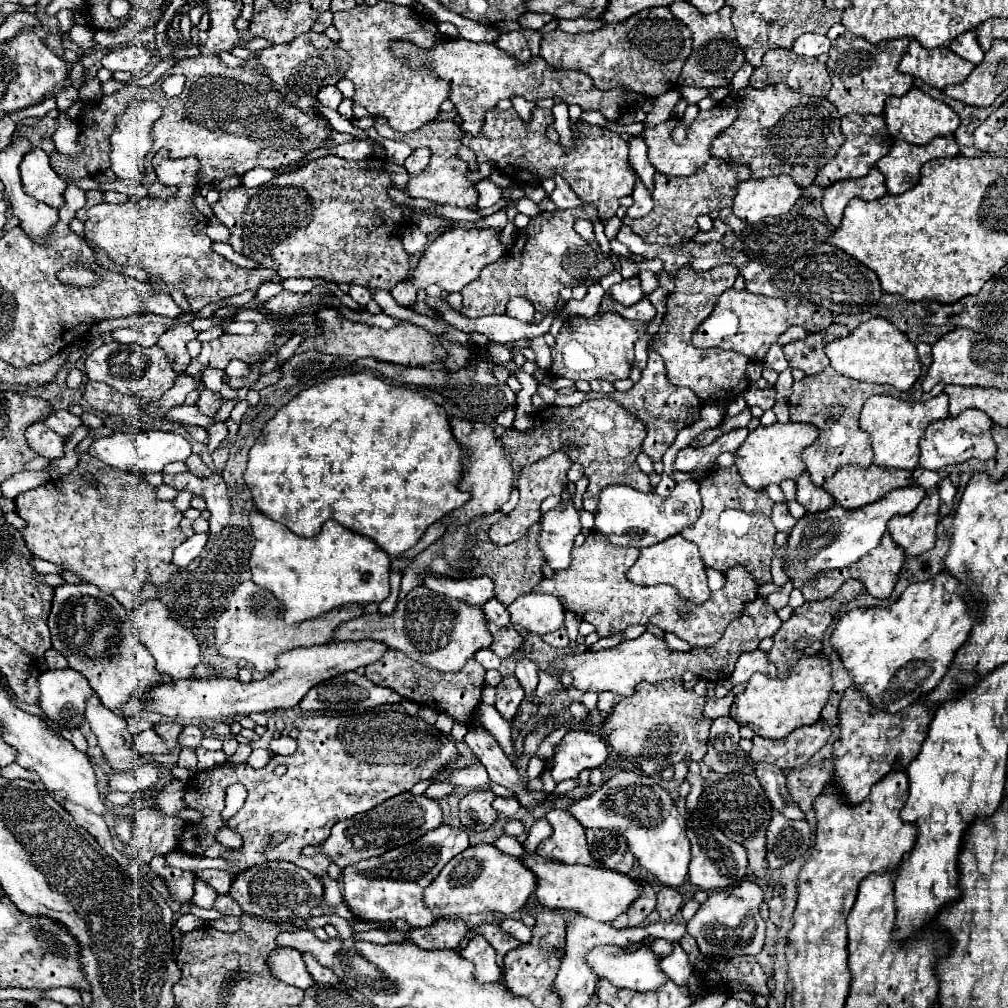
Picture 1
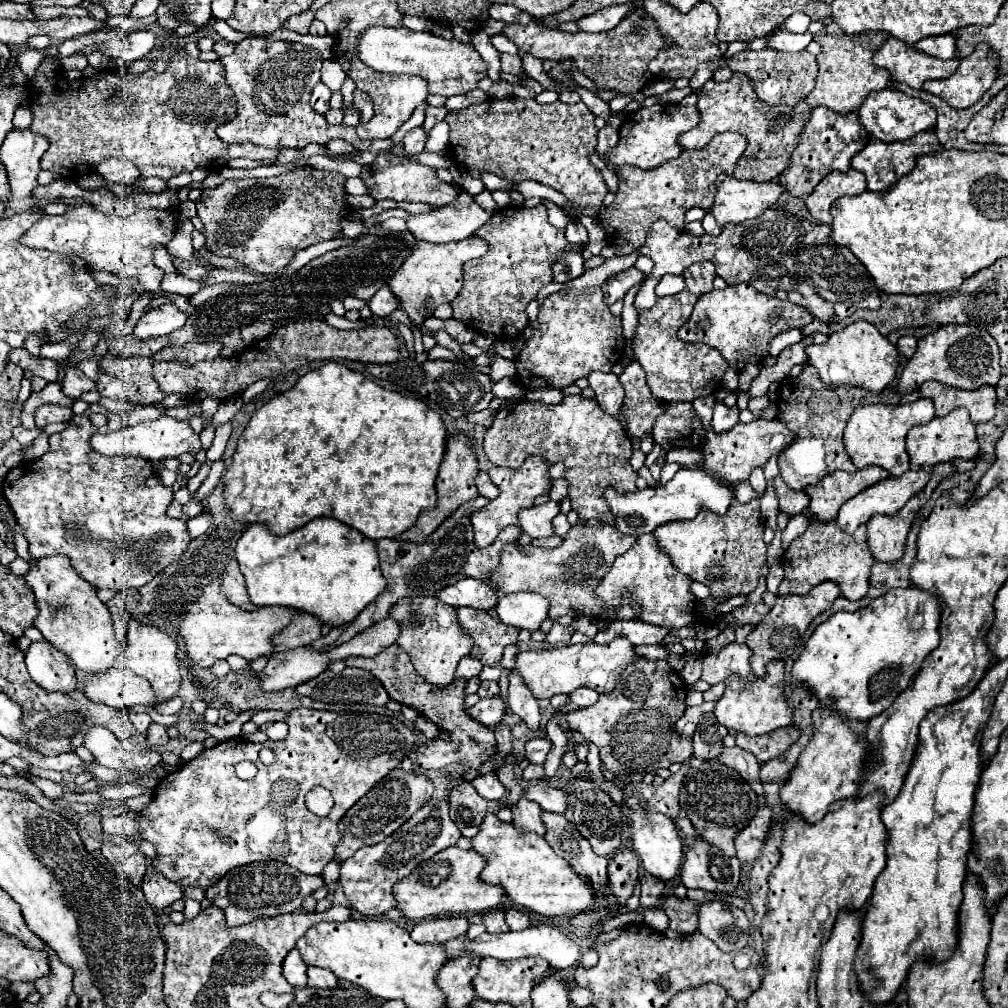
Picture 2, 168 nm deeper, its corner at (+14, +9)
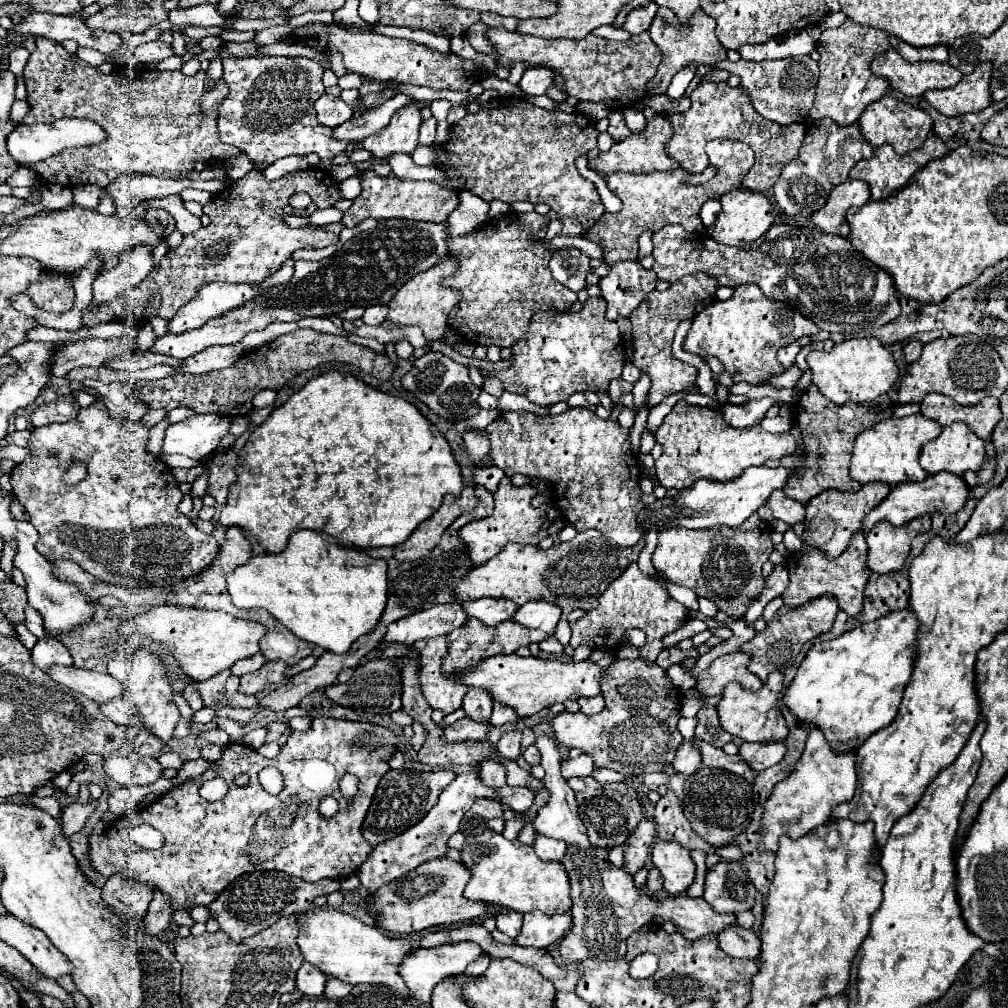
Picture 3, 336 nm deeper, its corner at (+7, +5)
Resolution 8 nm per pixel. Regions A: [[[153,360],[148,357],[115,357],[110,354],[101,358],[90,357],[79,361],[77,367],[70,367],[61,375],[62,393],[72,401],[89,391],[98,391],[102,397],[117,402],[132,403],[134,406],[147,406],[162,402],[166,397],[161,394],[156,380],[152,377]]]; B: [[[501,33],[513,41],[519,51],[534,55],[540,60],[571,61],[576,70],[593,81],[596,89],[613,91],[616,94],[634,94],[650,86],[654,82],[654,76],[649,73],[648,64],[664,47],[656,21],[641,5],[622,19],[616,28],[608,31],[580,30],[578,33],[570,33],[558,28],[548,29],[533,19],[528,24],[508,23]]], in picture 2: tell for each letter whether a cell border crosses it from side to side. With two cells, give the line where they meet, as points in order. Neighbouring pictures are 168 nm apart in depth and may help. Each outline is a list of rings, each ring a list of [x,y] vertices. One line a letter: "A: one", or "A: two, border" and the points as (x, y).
A: two, border (76, 368), (79, 368), (91, 380), (97, 390)
B: one

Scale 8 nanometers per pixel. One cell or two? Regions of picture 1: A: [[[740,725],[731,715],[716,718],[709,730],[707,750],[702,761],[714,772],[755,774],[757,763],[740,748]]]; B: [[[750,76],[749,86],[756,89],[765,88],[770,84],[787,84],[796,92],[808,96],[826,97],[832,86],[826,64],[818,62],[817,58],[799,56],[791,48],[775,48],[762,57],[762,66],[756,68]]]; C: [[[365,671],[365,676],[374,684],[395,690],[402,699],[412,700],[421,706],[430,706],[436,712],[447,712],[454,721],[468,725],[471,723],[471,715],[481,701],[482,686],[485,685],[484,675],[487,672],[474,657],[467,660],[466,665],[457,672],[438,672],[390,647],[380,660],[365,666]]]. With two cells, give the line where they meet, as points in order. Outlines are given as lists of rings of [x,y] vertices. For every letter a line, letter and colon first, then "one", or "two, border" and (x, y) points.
A: one
B: one
C: one

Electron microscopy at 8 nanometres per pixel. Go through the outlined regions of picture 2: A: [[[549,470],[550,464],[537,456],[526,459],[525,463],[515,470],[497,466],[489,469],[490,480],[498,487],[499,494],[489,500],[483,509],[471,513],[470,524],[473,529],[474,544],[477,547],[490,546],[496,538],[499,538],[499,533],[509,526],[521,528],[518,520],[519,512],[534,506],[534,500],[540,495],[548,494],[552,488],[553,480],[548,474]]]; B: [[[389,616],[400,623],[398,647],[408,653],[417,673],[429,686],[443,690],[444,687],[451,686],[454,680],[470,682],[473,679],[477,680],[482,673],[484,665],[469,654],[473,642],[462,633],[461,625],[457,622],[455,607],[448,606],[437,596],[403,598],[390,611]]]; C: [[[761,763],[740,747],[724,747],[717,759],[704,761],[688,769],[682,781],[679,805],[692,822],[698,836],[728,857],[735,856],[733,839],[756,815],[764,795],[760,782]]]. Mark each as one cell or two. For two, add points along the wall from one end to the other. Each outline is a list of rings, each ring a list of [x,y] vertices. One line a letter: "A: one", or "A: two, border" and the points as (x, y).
A: one
B: two, border (469, 654), (466, 654), (459, 661), (454, 672), (455, 679)
C: two, border (716, 761), (722, 762), (734, 769), (760, 800)

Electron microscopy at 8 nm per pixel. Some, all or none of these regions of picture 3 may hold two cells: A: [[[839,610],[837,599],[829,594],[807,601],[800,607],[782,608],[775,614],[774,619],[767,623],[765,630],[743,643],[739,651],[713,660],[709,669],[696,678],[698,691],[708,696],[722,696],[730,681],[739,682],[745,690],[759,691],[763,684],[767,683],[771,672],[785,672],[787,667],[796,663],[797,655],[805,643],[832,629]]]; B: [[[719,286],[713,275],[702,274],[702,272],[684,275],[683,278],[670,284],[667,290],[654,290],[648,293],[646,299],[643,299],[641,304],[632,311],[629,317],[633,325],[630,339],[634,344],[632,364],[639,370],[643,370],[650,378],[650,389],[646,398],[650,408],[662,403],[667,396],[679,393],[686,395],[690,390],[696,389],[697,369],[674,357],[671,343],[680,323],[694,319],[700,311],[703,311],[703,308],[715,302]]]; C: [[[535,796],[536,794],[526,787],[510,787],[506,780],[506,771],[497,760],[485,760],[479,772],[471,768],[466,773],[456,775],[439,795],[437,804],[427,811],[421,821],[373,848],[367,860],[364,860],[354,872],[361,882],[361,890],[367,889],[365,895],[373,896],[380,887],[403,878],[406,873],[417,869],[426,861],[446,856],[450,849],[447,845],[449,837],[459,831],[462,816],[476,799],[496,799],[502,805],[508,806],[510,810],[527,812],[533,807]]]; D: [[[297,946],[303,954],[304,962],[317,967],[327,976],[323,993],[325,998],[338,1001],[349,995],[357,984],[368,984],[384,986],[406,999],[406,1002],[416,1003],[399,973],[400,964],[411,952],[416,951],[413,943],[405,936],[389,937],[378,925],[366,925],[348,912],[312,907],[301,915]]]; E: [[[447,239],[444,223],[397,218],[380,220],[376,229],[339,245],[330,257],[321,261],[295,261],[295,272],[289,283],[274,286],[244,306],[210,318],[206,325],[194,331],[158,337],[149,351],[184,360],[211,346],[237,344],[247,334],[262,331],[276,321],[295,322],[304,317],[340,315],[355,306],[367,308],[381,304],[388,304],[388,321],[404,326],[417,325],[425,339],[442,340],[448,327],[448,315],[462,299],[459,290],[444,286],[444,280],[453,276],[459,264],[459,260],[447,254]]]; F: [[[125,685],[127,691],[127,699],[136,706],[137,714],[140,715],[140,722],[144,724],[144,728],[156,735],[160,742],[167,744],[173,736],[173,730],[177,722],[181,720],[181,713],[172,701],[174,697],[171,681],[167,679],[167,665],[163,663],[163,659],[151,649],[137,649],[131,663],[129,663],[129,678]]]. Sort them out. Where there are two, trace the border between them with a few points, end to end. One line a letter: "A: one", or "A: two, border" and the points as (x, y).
A: two, border (739, 650), (746, 652), (750, 656), (746, 668), (763, 683)
B: one
C: two, border (478, 772), (479, 778), (487, 786), (494, 789), (500, 788), (507, 783)
D: two, border (327, 976), (334, 976), (354, 985)
E: two, border (448, 255), (413, 275), (394, 294), (388, 303)
F: one

